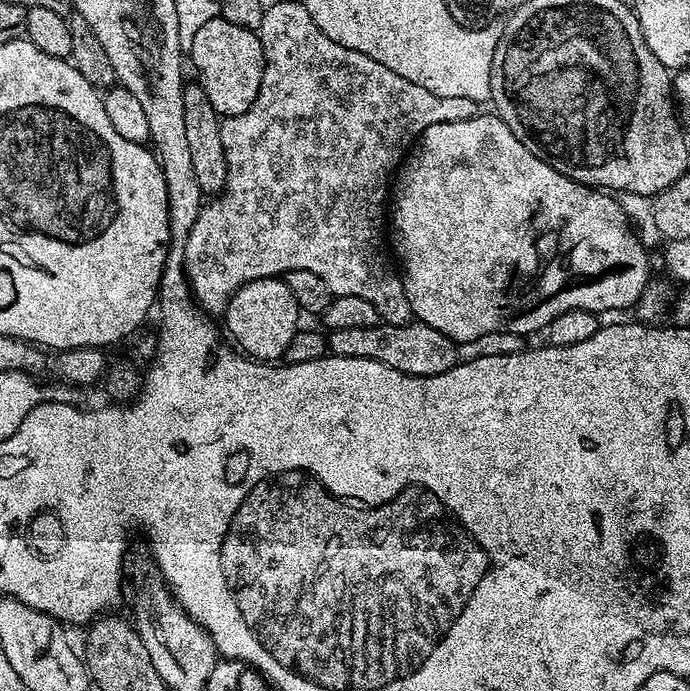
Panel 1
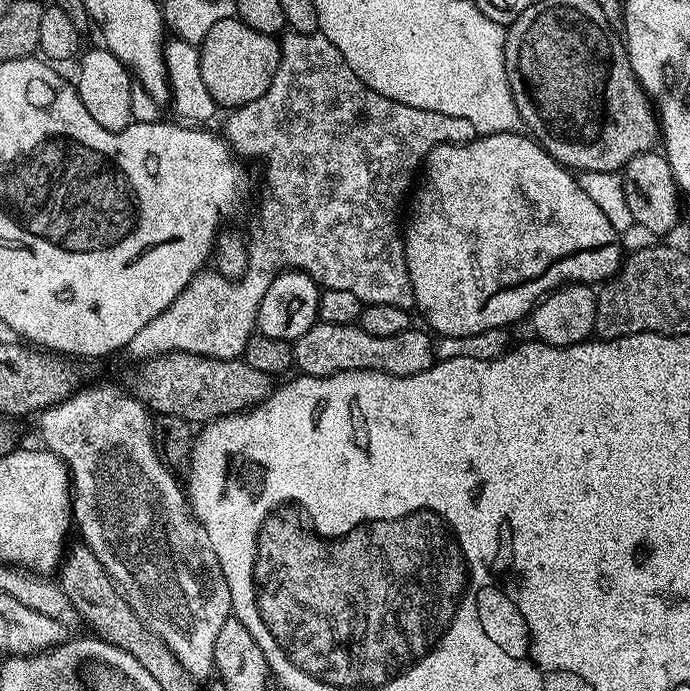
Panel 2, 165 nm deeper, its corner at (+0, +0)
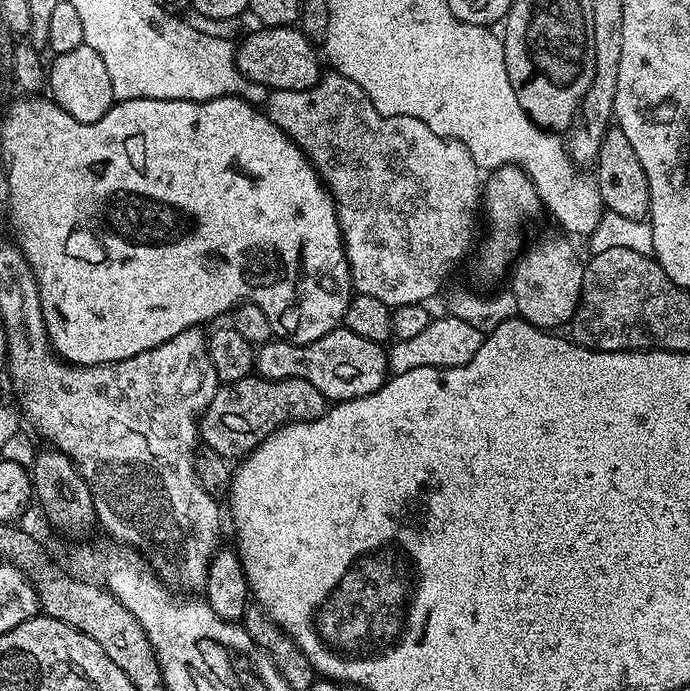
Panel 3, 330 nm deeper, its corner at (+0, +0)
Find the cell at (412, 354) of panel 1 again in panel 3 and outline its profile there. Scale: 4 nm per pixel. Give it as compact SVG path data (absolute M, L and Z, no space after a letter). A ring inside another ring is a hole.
M343 326L335 328L330 334L322 334L309 344L292 344L288 340L273 338L267 344L261 344L255 349L256 366L255 375L267 380L285 380L286 378L302 378L308 380L310 386L315 386L317 390L322 390L325 401L339 402L341 400L357 400L363 396L374 394L384 385L384 381L389 379L388 356L385 345L378 342L370 342L370 338L361 338L359 334L354 334L350 329Z

